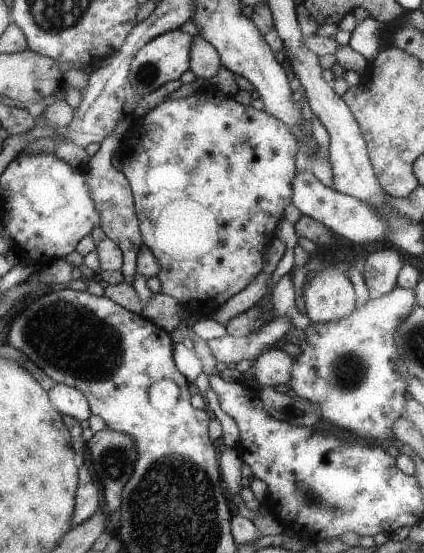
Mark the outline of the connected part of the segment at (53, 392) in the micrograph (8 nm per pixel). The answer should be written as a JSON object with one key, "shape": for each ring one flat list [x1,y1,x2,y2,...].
{"shape":[[56,383,49,390,52,404,62,415,70,415,85,424,93,414,88,397,76,387,64,383]]}

